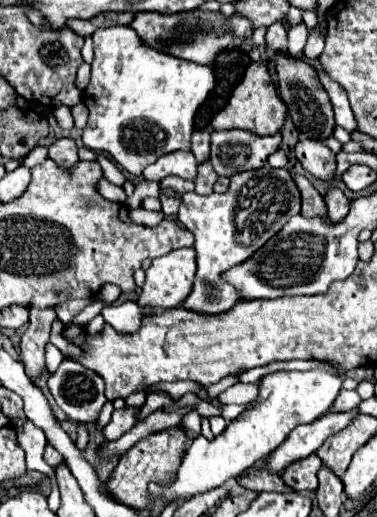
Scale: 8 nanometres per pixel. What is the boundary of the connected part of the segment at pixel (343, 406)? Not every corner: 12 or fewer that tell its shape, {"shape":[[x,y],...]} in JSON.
{"shape":[[341,390],[331,412],[349,412],[361,402],[355,390]]}

